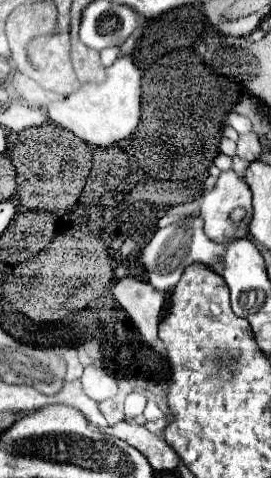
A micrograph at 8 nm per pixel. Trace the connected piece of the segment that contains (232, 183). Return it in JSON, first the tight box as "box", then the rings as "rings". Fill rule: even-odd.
{"box":[200,171,252,243],"rings":[[[224,171],[220,173],[216,185],[212,191],[208,191],[202,199],[202,209],[200,209],[200,217],[204,219],[204,231],[206,235],[212,239],[212,241],[218,241],[218,243],[226,243],[226,241],[232,241],[232,239],[240,239],[240,237],[250,237],[248,233],[248,221],[250,221],[250,215],[252,215],[252,205],[250,205],[250,187],[242,181],[242,177],[238,177],[234,171]],[[236,207],[242,207],[246,209],[246,217],[240,219],[240,221],[234,221],[230,215]]]}

